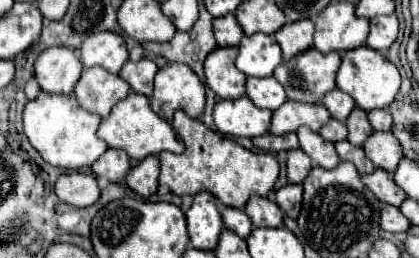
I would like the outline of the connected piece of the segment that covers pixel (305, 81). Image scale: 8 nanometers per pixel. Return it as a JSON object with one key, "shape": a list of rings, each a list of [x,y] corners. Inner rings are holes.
{"shape":[[[310,48],[294,60],[282,62],[274,70],[274,78],[284,86],[290,100],[320,104],[324,94],[336,88],[336,72],[340,68],[340,54],[328,52],[322,54],[316,48]]]}

